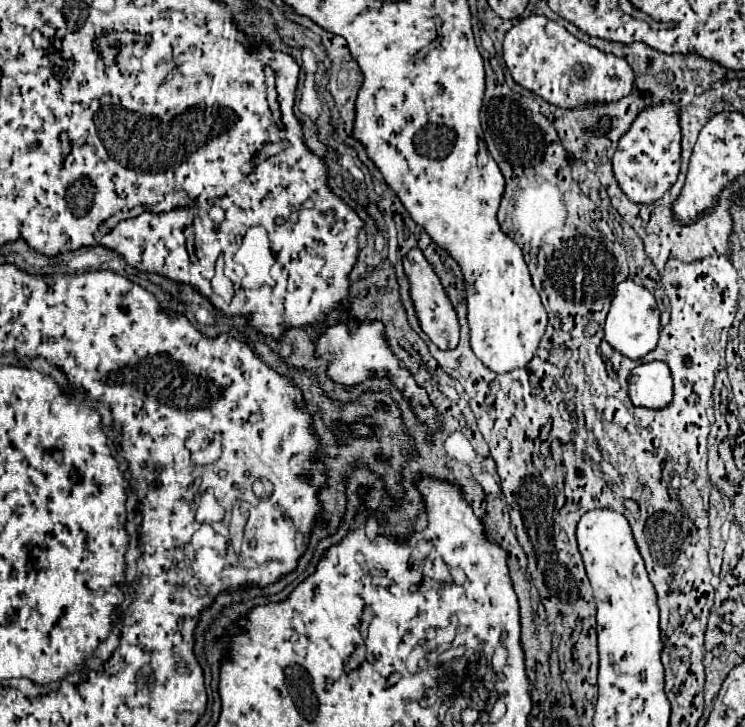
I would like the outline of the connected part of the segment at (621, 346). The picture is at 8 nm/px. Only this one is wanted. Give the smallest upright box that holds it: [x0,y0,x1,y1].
[605,279,659,361]

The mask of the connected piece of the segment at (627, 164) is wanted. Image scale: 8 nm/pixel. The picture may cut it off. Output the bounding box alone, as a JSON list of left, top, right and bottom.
[613,103,681,203]

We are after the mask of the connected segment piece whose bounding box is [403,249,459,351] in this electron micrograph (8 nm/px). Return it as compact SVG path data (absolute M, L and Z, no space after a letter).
M411 249L407 255L405 255L405 261L403 261L403 269L405 269L405 275L409 279L409 293L411 293L411 301L415 305L415 313L417 313L417 319L421 323L421 329L423 333L443 351L447 349L455 349L457 343L459 343L459 321L457 321L457 313L453 309L453 303L447 295L447 291L443 289L441 285L441 279L439 275L433 271L433 267L427 263L427 259L423 257L421 249Z

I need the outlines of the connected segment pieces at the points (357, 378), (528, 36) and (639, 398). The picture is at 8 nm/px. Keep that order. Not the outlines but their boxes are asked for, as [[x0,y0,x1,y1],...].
[[317,323,435,429],[503,15,633,107],[629,361,673,409]]

